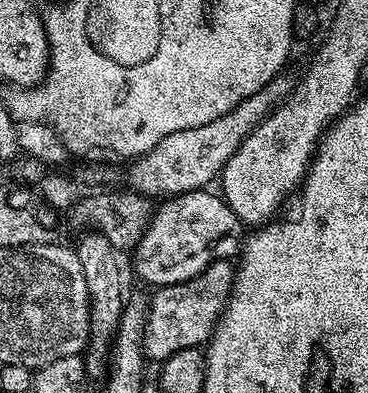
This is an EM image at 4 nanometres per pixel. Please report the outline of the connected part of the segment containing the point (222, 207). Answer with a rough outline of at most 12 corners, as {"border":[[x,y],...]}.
{"border":[[211,190],[164,199],[133,249],[156,289],[234,261],[244,221]]}

